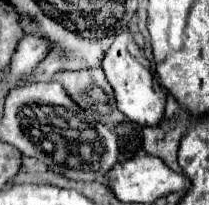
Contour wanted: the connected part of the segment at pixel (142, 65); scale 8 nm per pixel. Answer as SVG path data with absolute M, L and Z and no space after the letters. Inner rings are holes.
M124 29L122 33L116 35L112 47L106 51L106 57L102 61L102 69L104 69L108 83L114 89L118 109L130 121L144 125L144 127L154 127L162 121L164 107L166 107L166 93L162 87L158 87L156 77L150 71L150 61L144 57L142 49L136 45L134 33L130 29Z

